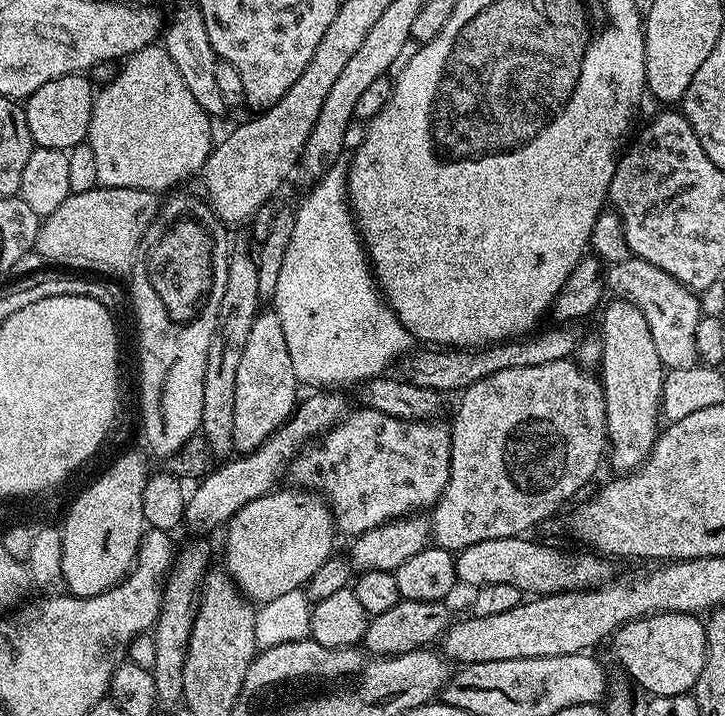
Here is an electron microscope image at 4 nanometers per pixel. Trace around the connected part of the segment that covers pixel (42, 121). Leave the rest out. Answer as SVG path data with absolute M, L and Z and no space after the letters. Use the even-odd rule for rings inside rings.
M84 74L54 78L46 86L38 86L24 104L26 126L30 126L33 145L42 148L69 149L85 143L88 139L90 114L94 99L94 87Z

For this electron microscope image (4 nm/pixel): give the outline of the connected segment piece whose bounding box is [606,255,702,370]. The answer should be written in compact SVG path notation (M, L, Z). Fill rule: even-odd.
M629 255L627 260L613 263L606 272L606 288L613 297L629 300L646 318L650 334L654 334L654 347L665 369L679 370L698 364L696 331L702 317L701 297L692 289L678 282L666 270L658 270L650 262Z

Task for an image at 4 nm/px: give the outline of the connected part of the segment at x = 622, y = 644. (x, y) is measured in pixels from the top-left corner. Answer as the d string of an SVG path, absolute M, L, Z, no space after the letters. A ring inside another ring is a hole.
M656 612L653 616L629 620L627 624L617 628L610 643L617 662L629 672L627 675L633 685L641 684L652 696L691 693L698 682L698 674L702 674L702 666L706 666L708 629L699 615L690 612Z

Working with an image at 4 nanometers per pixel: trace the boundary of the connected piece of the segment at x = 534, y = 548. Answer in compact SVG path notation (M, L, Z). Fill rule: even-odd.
M511 536L466 546L455 553L457 581L461 585L472 584L473 589L480 588L483 584L506 582L518 586L524 594L550 596L553 592L579 592L599 588L613 579L612 568L608 565L611 563L603 555L589 554L587 551L563 552L560 548L535 544L528 539L524 536Z

